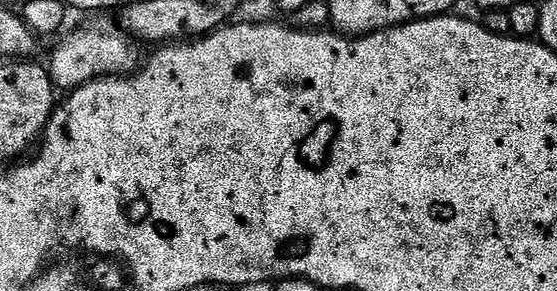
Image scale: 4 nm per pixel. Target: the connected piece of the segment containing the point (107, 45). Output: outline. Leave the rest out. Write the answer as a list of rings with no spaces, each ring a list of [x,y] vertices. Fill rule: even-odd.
[[[95,22],[75,30],[51,54],[49,69],[51,81],[60,91],[70,92],[78,86],[92,82],[94,78],[118,78],[134,75],[140,69],[140,43],[126,29],[111,22]],[[119,29],[119,30],[118,30]]]

